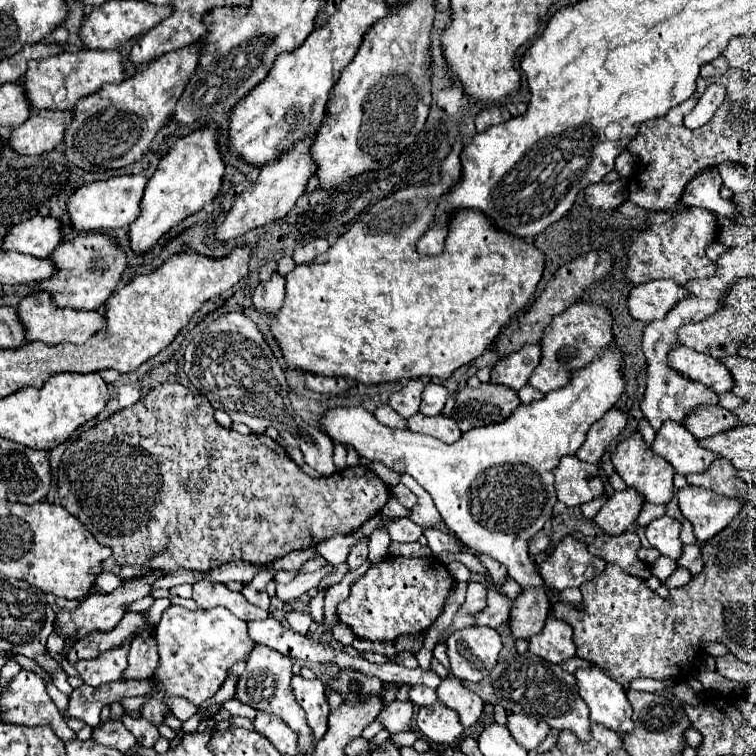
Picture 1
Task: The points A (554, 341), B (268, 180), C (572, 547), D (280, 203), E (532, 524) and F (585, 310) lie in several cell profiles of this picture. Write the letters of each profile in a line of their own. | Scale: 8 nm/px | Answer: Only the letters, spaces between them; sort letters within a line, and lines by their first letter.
A F
B D
C
E

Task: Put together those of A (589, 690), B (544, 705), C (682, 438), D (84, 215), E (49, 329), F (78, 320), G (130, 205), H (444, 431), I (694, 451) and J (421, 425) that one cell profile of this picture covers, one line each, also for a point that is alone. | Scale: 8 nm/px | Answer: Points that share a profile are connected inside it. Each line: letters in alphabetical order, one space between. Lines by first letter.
A
B
C I
D G
E F
H J

